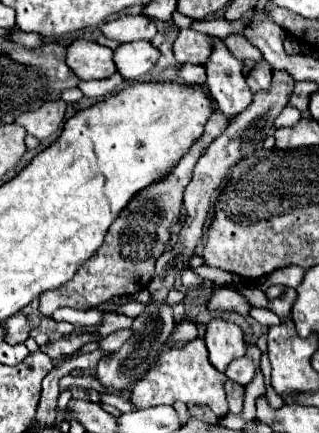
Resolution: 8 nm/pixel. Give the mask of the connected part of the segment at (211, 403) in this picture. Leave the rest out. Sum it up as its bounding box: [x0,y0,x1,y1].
[132,339,228,417]

